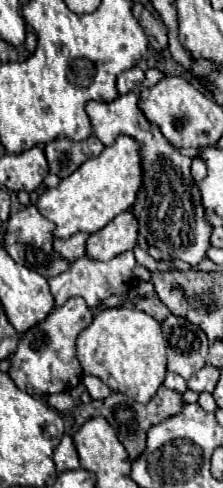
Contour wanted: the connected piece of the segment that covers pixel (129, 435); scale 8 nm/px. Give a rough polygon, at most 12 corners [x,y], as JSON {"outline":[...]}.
{"outline":[[158,389],[146,405],[122,393],[76,407],[80,425],[102,415],[130,461],[144,453],[148,429],[178,415],[182,395]]}

